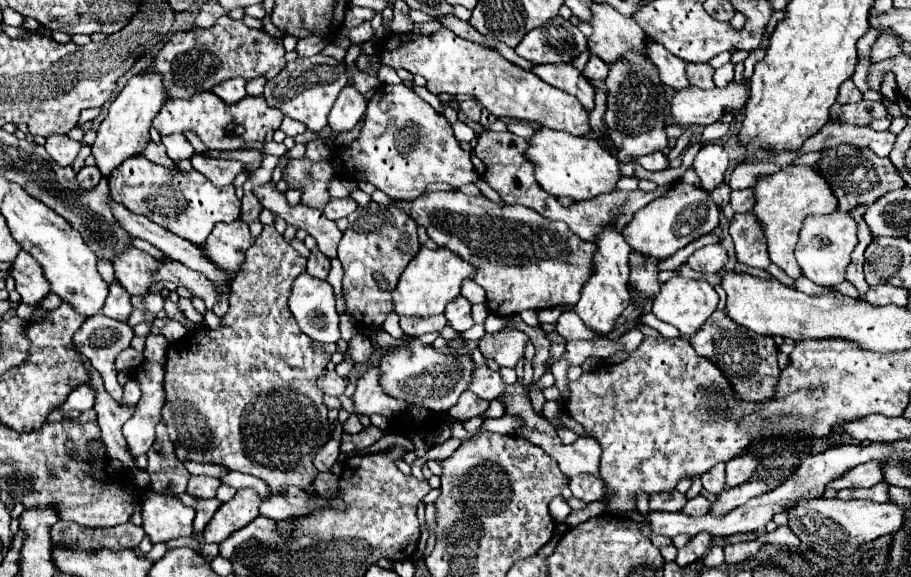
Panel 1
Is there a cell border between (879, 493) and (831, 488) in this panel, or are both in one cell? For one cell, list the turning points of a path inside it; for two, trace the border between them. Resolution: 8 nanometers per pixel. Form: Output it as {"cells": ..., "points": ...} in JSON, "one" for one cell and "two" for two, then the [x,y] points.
{"cells":"two","points":[[835,496],[835,494],[838,493],[838,491],[841,491],[842,489],[870,488],[876,485],[876,483],[879,483],[883,480]]}

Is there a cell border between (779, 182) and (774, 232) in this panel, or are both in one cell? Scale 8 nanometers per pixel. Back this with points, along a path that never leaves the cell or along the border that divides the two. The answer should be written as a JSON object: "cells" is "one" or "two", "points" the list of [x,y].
{"cells":"one","points":[[782,206]]}

